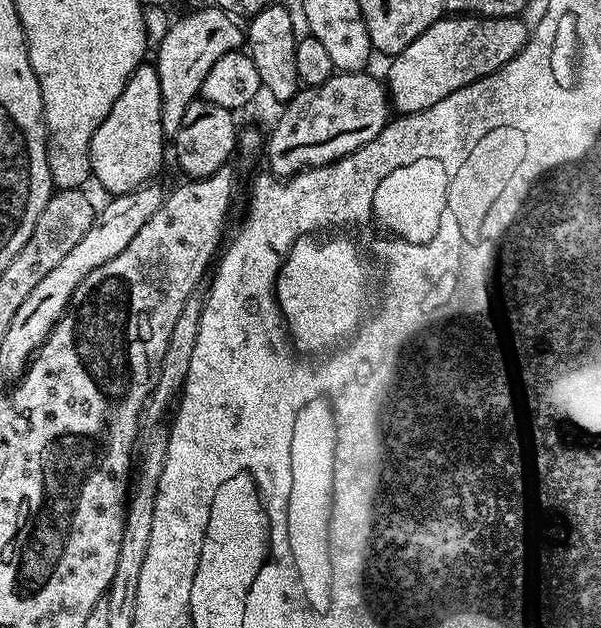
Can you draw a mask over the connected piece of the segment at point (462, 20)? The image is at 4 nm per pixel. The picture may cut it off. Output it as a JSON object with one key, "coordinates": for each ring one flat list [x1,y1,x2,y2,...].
{"coordinates":[[444,16,435,21,409,48,394,55,390,59,391,67,387,70,385,85,389,95,389,101,400,115,416,114,425,108,433,108,437,100,445,100,453,92,457,92,466,86,472,86,477,80,488,78,496,74,513,56,521,52,521,48,529,37,529,26,523,23,522,17,513,18,476,18,474,16]]}

